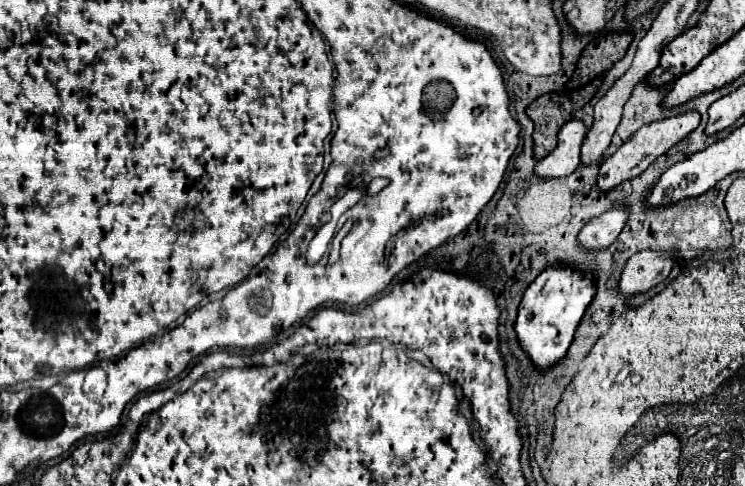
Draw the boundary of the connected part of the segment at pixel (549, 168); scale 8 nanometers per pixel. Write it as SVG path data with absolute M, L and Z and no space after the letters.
M574 118L560 130L558 146L542 160L538 160L534 168L534 176L538 178L560 178L570 176L580 166L580 144L586 136L586 126L582 120Z

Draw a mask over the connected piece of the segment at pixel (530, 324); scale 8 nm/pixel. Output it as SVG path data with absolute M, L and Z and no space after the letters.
M550 266L546 268L524 292L522 302L518 306L518 318L514 324L518 344L528 354L532 366L540 372L558 364L572 342L574 330L584 316L586 306L594 298L594 280L588 274L572 272L566 266Z

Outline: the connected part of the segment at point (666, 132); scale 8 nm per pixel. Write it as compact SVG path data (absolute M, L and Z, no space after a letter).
M686 112L682 116L674 116L674 118L666 118L654 124L648 124L644 128L640 128L630 140L626 140L624 146L620 146L612 156L604 158L604 162L600 164L598 170L598 178L596 178L596 186L606 192L616 188L618 184L622 184L626 178L632 180L636 176L640 176L658 156L666 154L674 144L678 144L682 138L686 138L692 130L696 130L700 124L700 114L698 112Z

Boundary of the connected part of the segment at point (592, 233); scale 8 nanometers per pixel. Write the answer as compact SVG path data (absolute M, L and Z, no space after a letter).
M614 208L602 216L596 216L592 220L586 222L586 226L580 230L578 238L580 238L580 246L582 248L596 248L596 250L604 250L608 248L620 234L624 222L626 222L628 214L624 208Z

